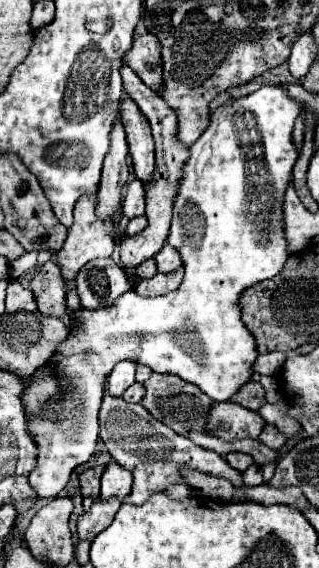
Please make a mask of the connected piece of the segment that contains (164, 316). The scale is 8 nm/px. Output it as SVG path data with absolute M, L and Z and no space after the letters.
M266 85L239 99L231 99L211 115L207 131L191 145L191 159L187 161L185 177L175 199L173 221L167 243L175 247L183 261L183 281L177 291L137 303L137 293L127 291L115 299L111 307L89 311L81 309L75 315L75 329L71 327L67 339L55 349L47 365L55 367L55 377L61 391L61 413L57 421L45 415L27 415L27 433L37 445L37 465L29 475L31 487L39 497L53 499L69 483L73 469L95 453L99 439L99 407L105 395L103 383L119 361L135 361L147 365L155 373L177 375L187 383L197 385L213 401L231 401L235 391L251 381L253 363L259 357L253 333L241 321L239 297L245 289L273 279L285 265L291 251L287 249L283 231L283 197L291 183L293 165L299 151L293 143L293 125L301 115L301 105L291 99L280 86Z

